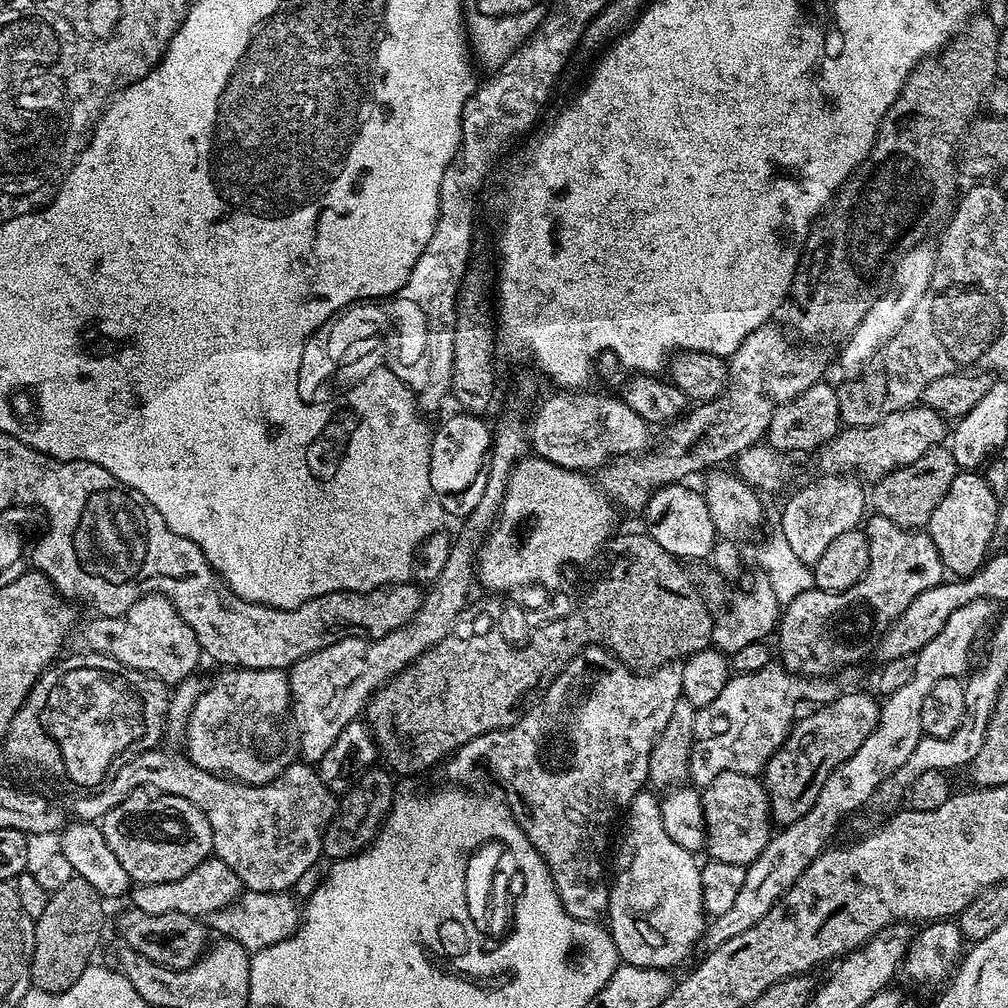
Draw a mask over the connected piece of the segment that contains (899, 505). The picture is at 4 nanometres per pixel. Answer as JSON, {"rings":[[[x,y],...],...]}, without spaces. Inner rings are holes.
{"rings":[[[937,446],[926,450],[922,458],[896,468],[875,481],[873,488],[876,489],[871,489],[870,492],[871,507],[875,515],[890,518],[890,522],[898,526],[923,529],[928,523],[930,514],[938,510],[938,502],[946,498],[946,490],[950,490],[950,482],[954,482],[957,471],[956,459],[951,447]]]}

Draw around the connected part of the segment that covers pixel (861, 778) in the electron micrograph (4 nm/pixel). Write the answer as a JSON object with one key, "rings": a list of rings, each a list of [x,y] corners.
{"rings":[[[979,600],[968,604],[950,618],[950,622],[942,628],[926,647],[915,653],[917,658],[917,669],[914,676],[906,686],[894,690],[883,701],[880,710],[880,721],[874,726],[870,738],[854,750],[854,754],[846,763],[838,765],[826,778],[826,782],[820,791],[820,797],[816,804],[805,816],[798,818],[792,824],[783,825],[768,841],[766,850],[753,864],[747,865],[748,873],[746,882],[742,882],[742,891],[738,894],[738,902],[734,907],[726,910],[726,914],[715,917],[707,925],[702,937],[702,944],[705,949],[711,950],[722,946],[730,938],[750,930],[750,926],[758,923],[762,917],[776,905],[784,894],[802,878],[802,874],[824,851],[828,840],[836,832],[843,816],[851,814],[855,808],[860,808],[871,801],[872,795],[878,790],[878,786],[890,774],[914,754],[921,736],[924,735],[922,726],[922,702],[926,702],[926,694],[942,678],[951,676],[963,677],[969,671],[968,655],[976,644],[976,635],[984,627],[991,625],[997,619],[997,605],[992,600]]]}

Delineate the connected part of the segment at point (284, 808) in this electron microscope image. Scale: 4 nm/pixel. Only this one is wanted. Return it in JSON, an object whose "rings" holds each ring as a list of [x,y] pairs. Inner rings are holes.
{"rings":[[[159,747],[151,748],[148,752],[137,751],[118,770],[116,777],[99,792],[77,795],[72,808],[76,811],[77,821],[99,821],[114,806],[118,806],[131,792],[141,791],[142,785],[152,783],[153,791],[165,796],[186,798],[210,822],[212,831],[212,851],[218,859],[226,862],[234,874],[238,874],[241,885],[250,892],[288,892],[295,889],[302,877],[309,875],[316,864],[316,859],[322,856],[322,838],[332,817],[336,815],[337,797],[322,782],[319,771],[304,762],[293,762],[288,765],[278,778],[268,784],[242,784],[227,776],[216,776],[192,763],[187,755],[175,756],[172,752],[160,752]]]}

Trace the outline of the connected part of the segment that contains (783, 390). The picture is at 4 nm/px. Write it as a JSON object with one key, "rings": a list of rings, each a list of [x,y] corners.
{"rings":[[[765,326],[754,330],[748,337],[742,342],[742,346],[738,346],[738,350],[733,356],[728,360],[728,375],[730,377],[730,383],[727,388],[724,389],[722,395],[718,398],[707,402],[700,402],[695,405],[687,414],[680,417],[675,424],[667,425],[666,431],[668,432],[664,436],[664,441],[657,446],[656,449],[653,447],[651,450],[645,451],[643,454],[633,454],[627,458],[616,458],[611,462],[605,463],[603,467],[599,469],[598,472],[598,483],[601,488],[604,489],[604,495],[608,497],[609,501],[613,505],[625,508],[628,512],[640,512],[643,513],[648,507],[648,500],[651,498],[652,493],[658,488],[665,488],[667,484],[678,484],[687,481],[689,478],[687,476],[692,476],[695,472],[700,472],[699,474],[707,473],[709,470],[715,469],[717,466],[724,466],[727,462],[735,461],[736,457],[740,456],[745,450],[750,446],[761,443],[767,437],[768,434],[768,424],[772,421],[772,415],[776,412],[780,405],[790,402],[798,394],[802,394],[806,390],[810,390],[810,386],[821,383],[825,379],[824,371],[828,368],[828,356],[824,352],[819,352],[819,347],[816,346],[804,346],[808,348],[799,348],[796,344],[788,344],[788,340],[779,332],[778,329],[772,328],[773,326]]]}

